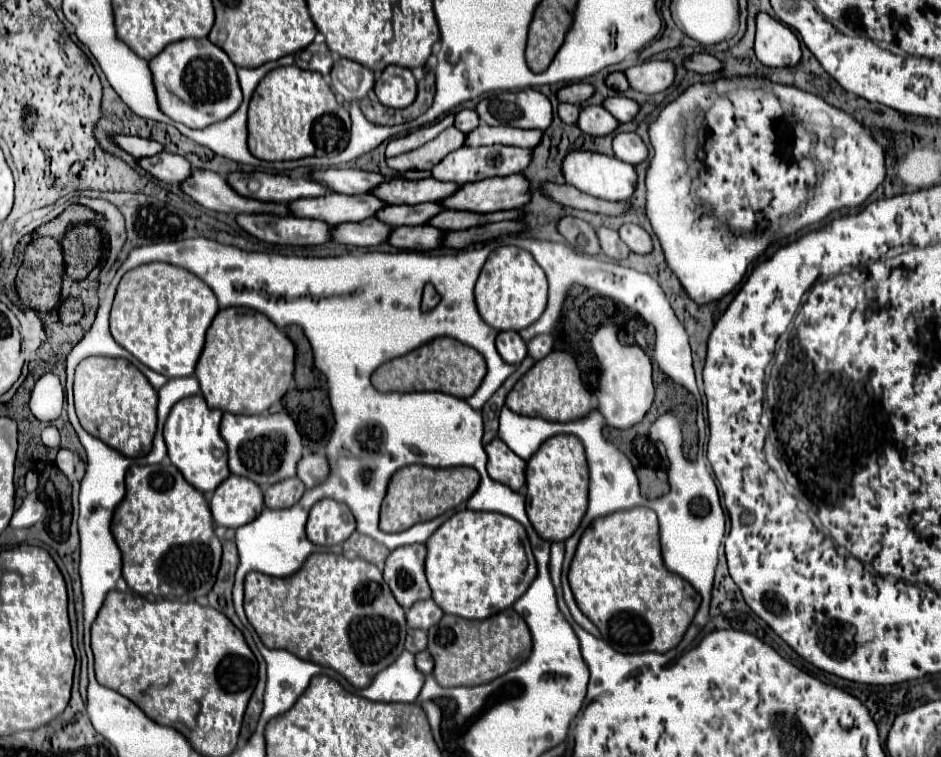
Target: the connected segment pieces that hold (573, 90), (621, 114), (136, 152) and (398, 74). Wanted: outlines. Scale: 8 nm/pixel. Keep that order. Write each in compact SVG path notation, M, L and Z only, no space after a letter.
M574 82L574 84L564 86L564 88L558 92L558 98L560 98L560 102L582 104L582 102L588 100L592 94L594 94L594 86L592 86L592 84L586 84L586 82Z
M612 96L604 102L604 108L608 108L608 112L612 112L612 116L616 116L620 122L630 122L636 118L640 106L638 102L626 98L626 96Z
M116 136L114 138L126 152L130 152L134 158L148 158L164 152L164 146L154 140L144 140L136 136Z
M388 66L376 80L374 92L384 106L406 108L414 102L418 88L412 70L402 66Z

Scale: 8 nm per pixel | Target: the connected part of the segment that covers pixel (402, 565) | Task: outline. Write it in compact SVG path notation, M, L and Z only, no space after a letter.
M410 544L400 546L390 552L384 566L384 580L390 586L394 598L402 608L410 608L418 600L426 600L432 596L432 590L424 572L426 546Z

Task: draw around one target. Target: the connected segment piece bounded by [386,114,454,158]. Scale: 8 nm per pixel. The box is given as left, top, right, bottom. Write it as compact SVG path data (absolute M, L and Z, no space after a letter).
M448 114L444 116L442 120L438 120L436 124L430 124L430 126L422 126L406 136L400 136L400 138L394 138L388 142L388 148L386 148L386 156L398 156L398 154L404 154L404 152L410 152L410 150L416 150L420 146L424 146L426 142L434 140L440 132L444 132L446 128L450 128L454 124L454 114Z

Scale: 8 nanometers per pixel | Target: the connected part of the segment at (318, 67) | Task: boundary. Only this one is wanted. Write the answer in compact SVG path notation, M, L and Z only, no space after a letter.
M310 44L302 52L298 52L294 58L296 58L296 66L298 68L314 70L314 72L320 72L322 76L330 74L332 64L334 64L332 52L328 50L326 44Z

